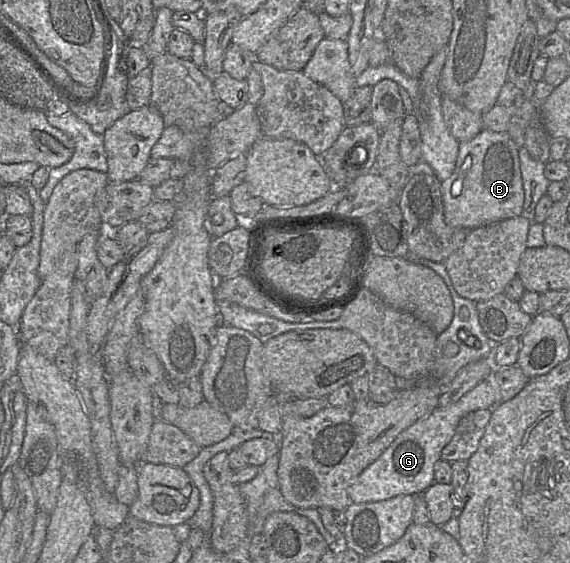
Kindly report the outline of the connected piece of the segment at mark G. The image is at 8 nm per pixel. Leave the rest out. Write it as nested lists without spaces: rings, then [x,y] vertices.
[[[491,379],[477,384],[457,402],[447,407],[436,407],[429,415],[403,430],[388,448],[347,488],[351,503],[377,502],[400,494],[424,492],[434,483],[434,467],[441,459],[442,449],[452,439],[456,427],[466,414],[478,409],[491,409],[498,402],[498,389]]]

